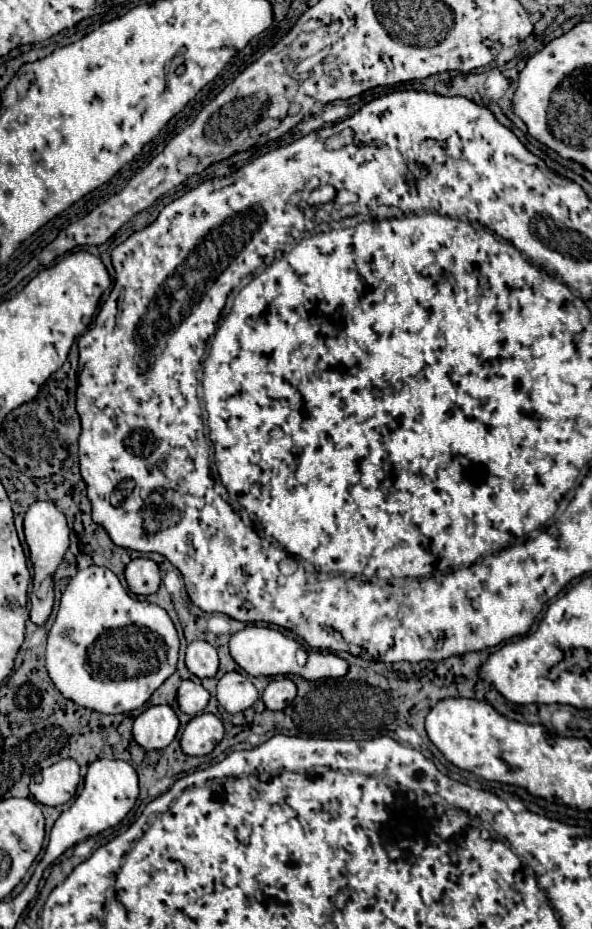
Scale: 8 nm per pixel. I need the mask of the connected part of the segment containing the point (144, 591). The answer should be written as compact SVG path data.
M134 559L126 565L126 583L134 595L152 595L160 587L160 569L150 559Z

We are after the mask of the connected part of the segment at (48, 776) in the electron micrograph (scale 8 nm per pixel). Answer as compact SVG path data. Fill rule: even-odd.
M62 759L46 769L42 769L30 781L32 797L42 805L64 805L76 795L76 787L80 781L78 763L74 759Z

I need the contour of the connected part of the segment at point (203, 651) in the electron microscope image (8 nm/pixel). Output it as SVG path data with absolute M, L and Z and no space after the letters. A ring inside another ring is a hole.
M194 641L186 649L186 667L196 677L214 677L218 671L216 649L206 641Z

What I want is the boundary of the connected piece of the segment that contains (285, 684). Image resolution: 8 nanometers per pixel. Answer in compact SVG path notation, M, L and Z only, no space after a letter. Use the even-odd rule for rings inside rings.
M276 679L276 681L270 681L268 687L264 689L262 693L262 701L268 709L272 711L280 711L280 709L286 709L292 699L296 697L296 685L290 681L290 679Z

